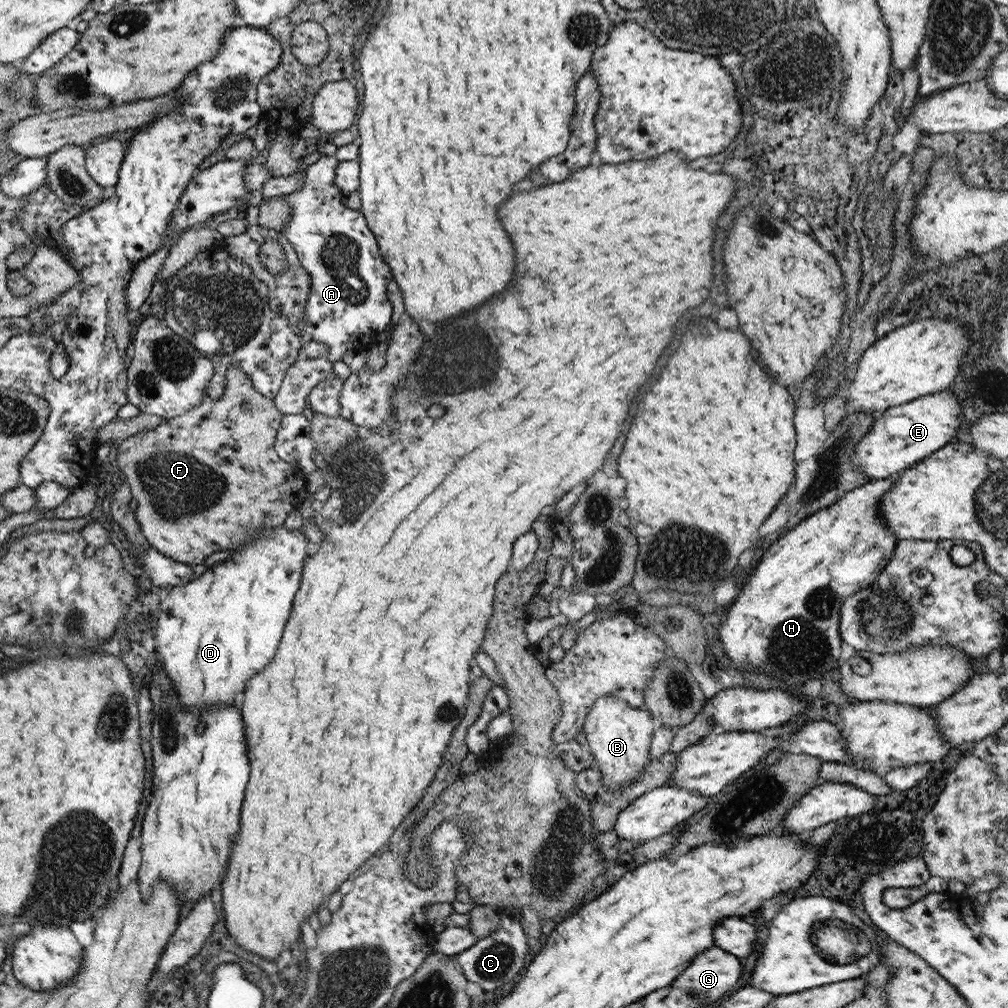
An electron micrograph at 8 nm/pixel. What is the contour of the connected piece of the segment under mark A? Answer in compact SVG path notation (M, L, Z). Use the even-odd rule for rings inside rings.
M331 152L322 157L322 160L306 167L302 178L303 186L283 196L292 210L292 215L280 231L292 244L298 254L300 266L306 268L311 280L310 293L304 308L306 323L300 335L324 344L328 348L324 357L332 363L342 360L346 351L365 350L380 342L385 335L386 326L392 320L393 311L388 300L388 283L393 279L390 265L380 254L378 241L368 229L364 215L342 203L346 195L335 184L338 165L339 161Z

